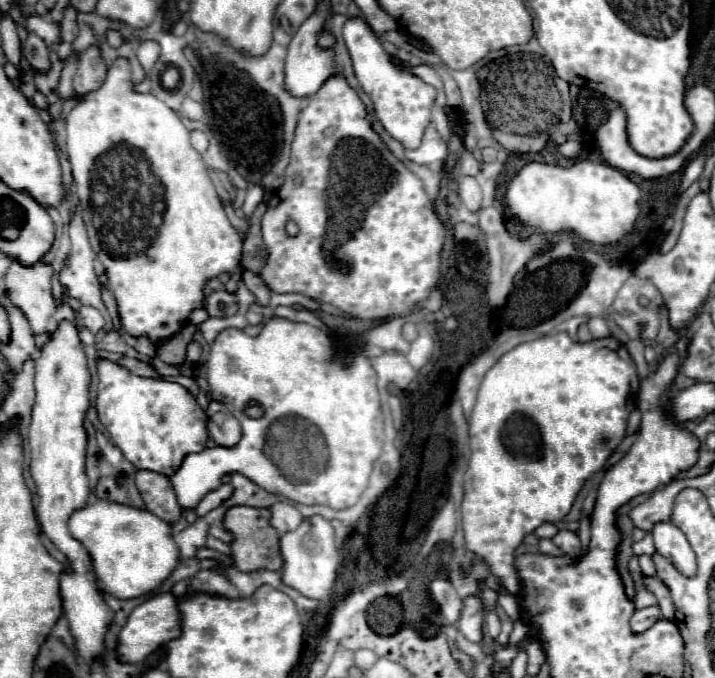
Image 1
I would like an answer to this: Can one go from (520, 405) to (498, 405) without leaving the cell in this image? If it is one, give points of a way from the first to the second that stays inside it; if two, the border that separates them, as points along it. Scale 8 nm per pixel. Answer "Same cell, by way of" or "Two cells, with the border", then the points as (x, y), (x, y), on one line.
Same cell, by way of (509, 403)

